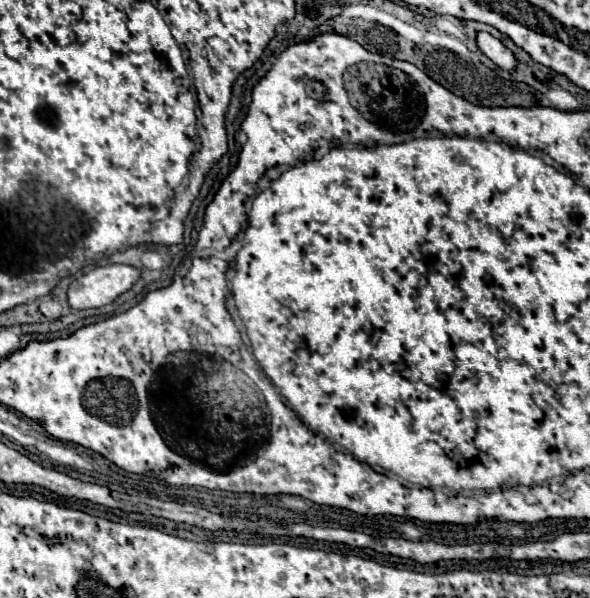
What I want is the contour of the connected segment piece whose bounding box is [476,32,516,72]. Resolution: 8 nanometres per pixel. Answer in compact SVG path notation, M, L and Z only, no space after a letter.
M476 32L476 46L480 48L482 54L486 54L496 66L512 72L516 66L516 58L514 54L494 36L490 36L488 32Z

